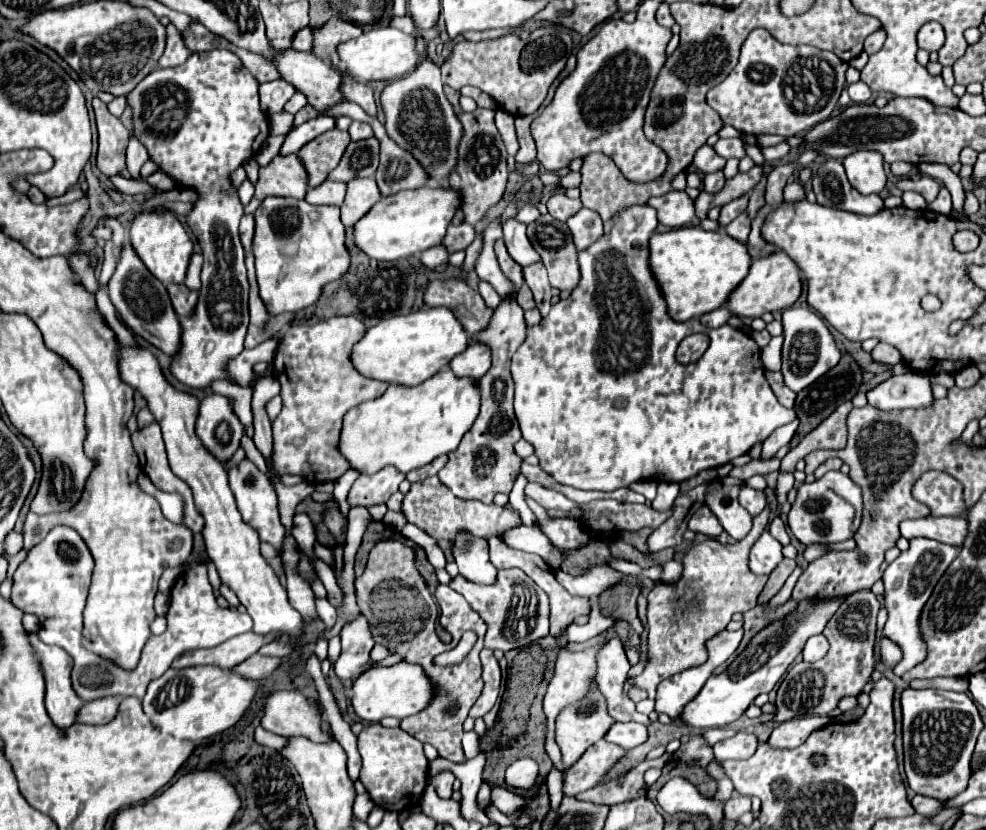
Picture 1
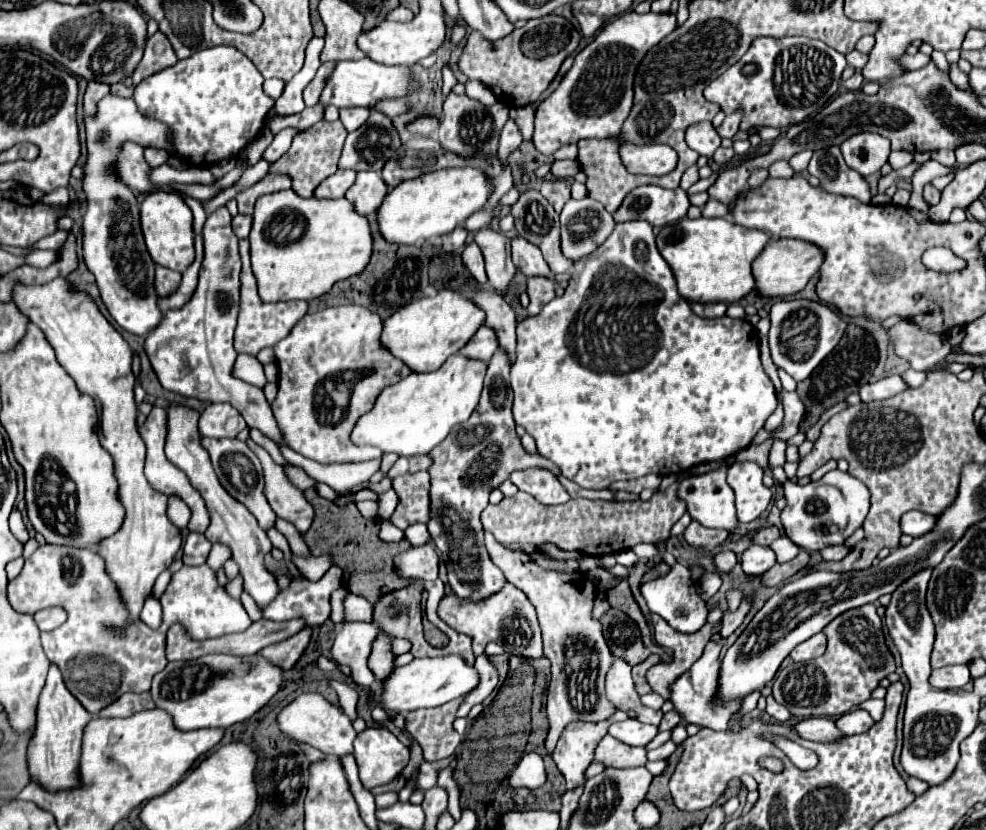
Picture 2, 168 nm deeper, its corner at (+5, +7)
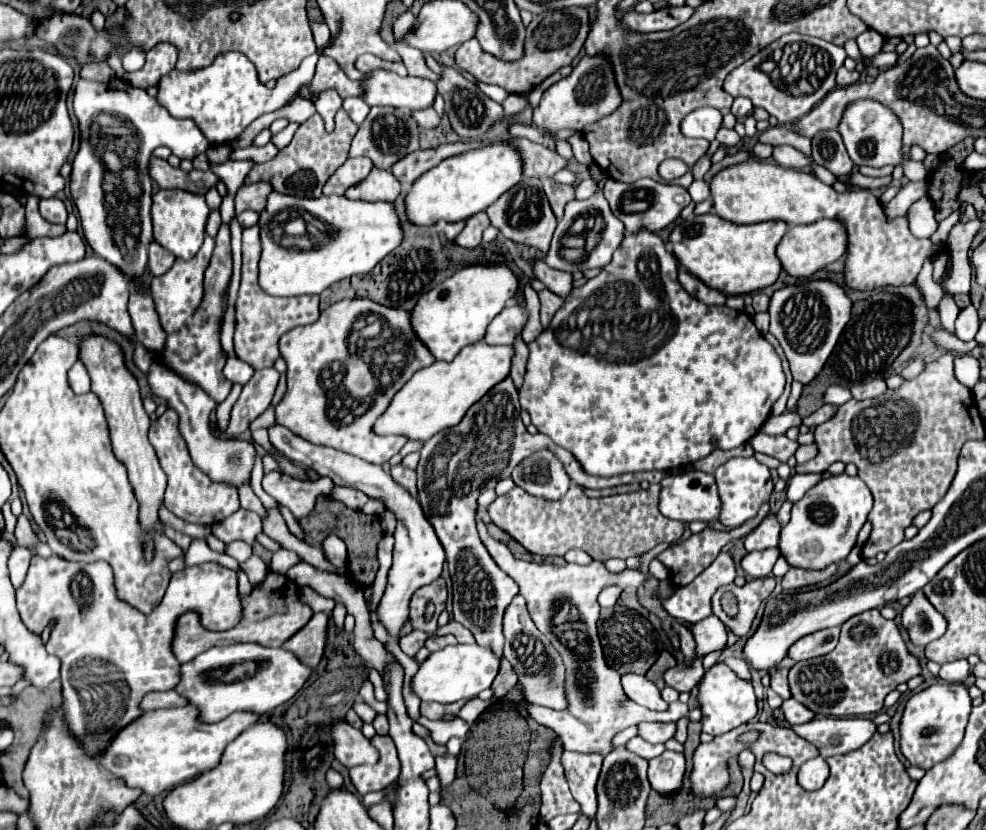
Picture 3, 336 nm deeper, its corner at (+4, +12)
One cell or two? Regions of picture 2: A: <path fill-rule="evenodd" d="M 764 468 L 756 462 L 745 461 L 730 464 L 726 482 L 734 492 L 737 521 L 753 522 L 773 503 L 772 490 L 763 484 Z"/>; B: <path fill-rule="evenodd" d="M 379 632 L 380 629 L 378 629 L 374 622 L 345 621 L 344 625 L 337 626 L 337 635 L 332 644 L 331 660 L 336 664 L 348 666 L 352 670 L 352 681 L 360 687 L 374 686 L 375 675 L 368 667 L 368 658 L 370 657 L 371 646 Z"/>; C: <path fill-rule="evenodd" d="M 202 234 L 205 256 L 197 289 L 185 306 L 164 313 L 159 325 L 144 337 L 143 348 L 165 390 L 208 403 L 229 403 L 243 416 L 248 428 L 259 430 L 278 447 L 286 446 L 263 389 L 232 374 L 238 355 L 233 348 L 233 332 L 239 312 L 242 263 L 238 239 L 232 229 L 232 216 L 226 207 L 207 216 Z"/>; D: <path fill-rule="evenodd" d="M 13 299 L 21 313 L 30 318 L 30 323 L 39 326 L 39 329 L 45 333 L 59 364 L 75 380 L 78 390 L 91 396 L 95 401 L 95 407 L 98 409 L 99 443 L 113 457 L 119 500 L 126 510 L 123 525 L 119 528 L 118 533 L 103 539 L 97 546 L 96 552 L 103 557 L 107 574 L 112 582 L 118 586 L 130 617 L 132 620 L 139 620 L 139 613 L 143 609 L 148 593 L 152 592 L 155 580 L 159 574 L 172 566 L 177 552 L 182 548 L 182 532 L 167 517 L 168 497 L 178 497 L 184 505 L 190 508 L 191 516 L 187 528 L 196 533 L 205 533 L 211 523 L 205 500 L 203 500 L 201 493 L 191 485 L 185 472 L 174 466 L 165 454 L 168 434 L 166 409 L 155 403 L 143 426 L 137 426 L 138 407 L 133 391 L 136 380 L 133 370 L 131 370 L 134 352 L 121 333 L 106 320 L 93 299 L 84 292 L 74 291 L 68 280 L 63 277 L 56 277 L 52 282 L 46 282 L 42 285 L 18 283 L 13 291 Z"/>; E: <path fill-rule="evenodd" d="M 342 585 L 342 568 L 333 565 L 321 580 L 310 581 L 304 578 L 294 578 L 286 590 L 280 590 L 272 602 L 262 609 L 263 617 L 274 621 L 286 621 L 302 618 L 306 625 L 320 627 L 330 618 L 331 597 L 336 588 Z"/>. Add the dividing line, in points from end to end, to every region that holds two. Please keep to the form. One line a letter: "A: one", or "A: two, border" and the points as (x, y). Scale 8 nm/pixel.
A: one
B: one
C: one
D: two, border (140, 427), (138, 431), (145, 447), (143, 467), (145, 478), (157, 490), (168, 496)
E: one

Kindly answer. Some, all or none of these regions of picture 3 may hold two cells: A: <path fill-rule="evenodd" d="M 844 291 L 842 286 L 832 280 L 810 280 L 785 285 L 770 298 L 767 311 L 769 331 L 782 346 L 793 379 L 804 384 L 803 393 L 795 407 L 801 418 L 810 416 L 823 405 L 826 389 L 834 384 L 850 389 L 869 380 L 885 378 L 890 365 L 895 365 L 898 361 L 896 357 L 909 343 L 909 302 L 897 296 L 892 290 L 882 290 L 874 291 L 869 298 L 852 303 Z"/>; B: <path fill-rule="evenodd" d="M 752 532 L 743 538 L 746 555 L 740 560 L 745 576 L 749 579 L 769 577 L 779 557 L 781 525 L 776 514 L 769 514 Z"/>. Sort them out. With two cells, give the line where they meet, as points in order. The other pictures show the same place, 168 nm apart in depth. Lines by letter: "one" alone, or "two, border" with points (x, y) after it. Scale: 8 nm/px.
A: two, border (853, 303), (850, 318), (841, 330), (834, 347), (821, 366), (819, 373), (804, 384)
B: two, border (777, 548), (773, 546), (747, 552)

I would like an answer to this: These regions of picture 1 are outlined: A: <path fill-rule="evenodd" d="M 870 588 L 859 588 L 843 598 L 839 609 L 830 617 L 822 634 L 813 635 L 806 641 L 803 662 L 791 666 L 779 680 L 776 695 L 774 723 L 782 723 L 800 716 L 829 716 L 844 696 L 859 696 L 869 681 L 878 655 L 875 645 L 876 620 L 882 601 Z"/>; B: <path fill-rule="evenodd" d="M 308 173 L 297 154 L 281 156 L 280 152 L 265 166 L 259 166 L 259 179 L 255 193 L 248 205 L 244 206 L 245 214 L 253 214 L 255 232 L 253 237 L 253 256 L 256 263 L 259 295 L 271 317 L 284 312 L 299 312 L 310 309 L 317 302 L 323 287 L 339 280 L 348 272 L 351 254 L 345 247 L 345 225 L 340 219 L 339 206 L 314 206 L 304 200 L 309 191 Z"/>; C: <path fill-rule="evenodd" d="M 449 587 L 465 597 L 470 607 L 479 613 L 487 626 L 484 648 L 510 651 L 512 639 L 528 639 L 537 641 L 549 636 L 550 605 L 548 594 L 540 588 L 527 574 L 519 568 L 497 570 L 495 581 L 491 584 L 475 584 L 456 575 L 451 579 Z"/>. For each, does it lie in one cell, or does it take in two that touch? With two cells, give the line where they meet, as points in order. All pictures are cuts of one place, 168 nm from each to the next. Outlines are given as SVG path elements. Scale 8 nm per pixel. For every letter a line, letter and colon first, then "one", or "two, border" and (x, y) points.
A: two, border (822, 633), (829, 644), (828, 651), (815, 661), (803, 662)
B: two, border (303, 200), (287, 196), (269, 195), (253, 214)
C: one

